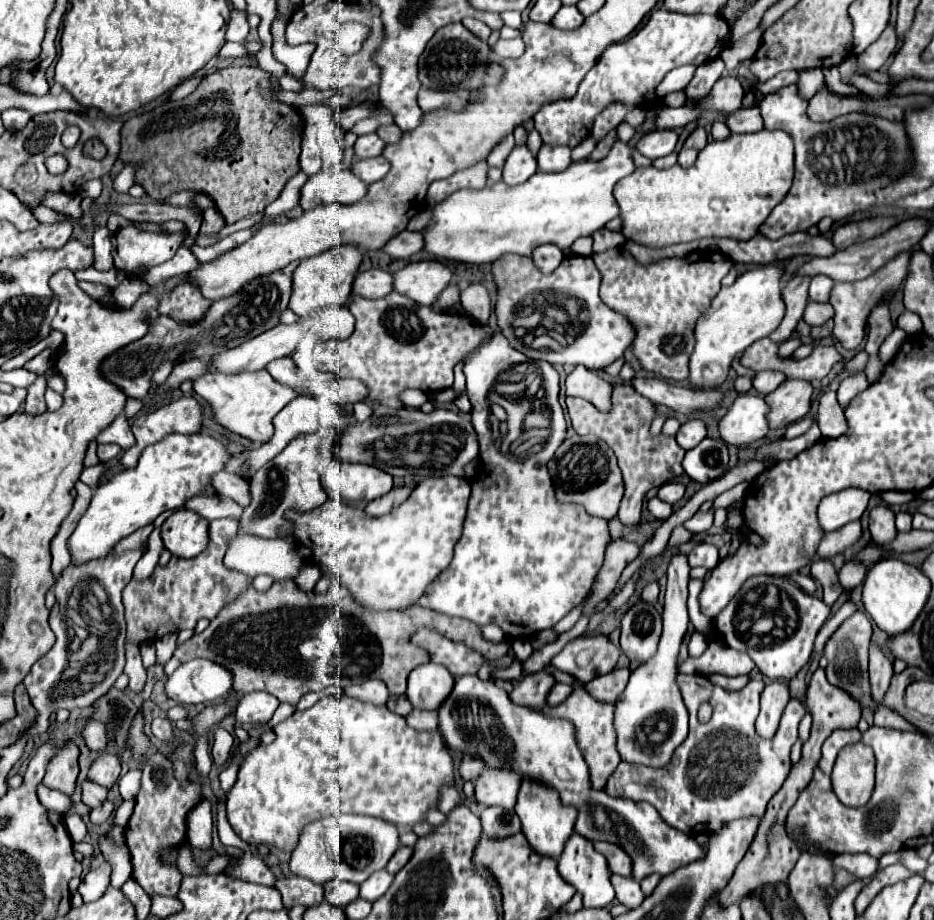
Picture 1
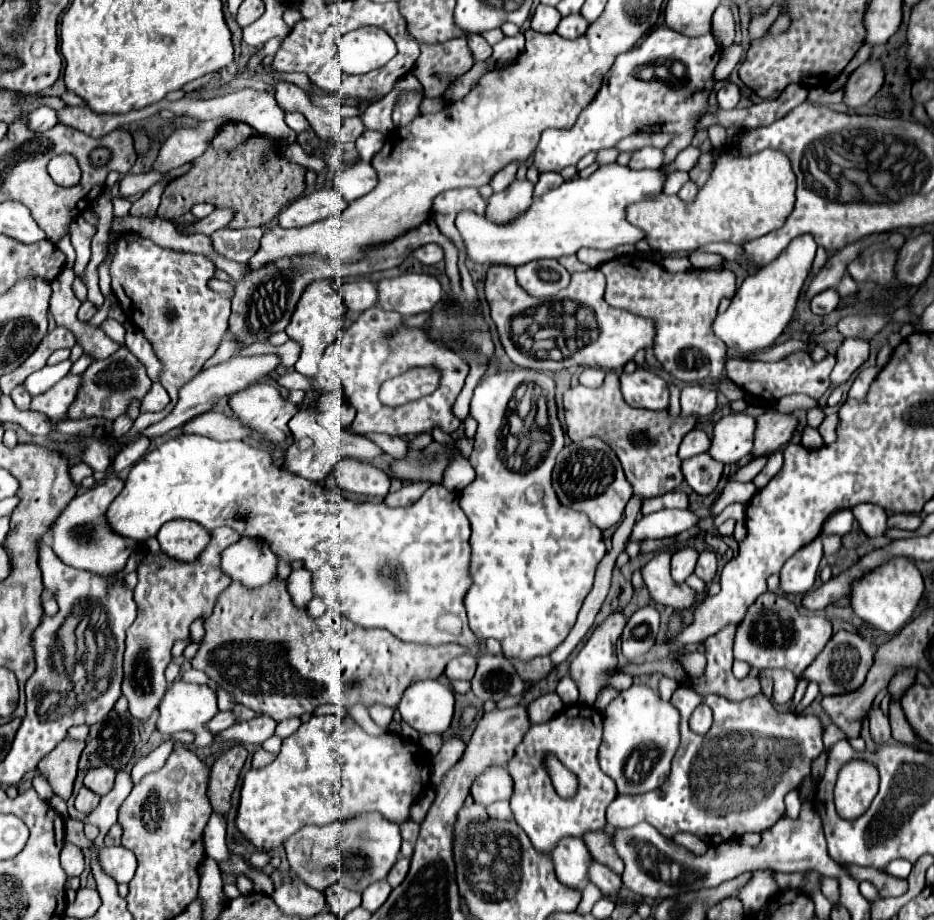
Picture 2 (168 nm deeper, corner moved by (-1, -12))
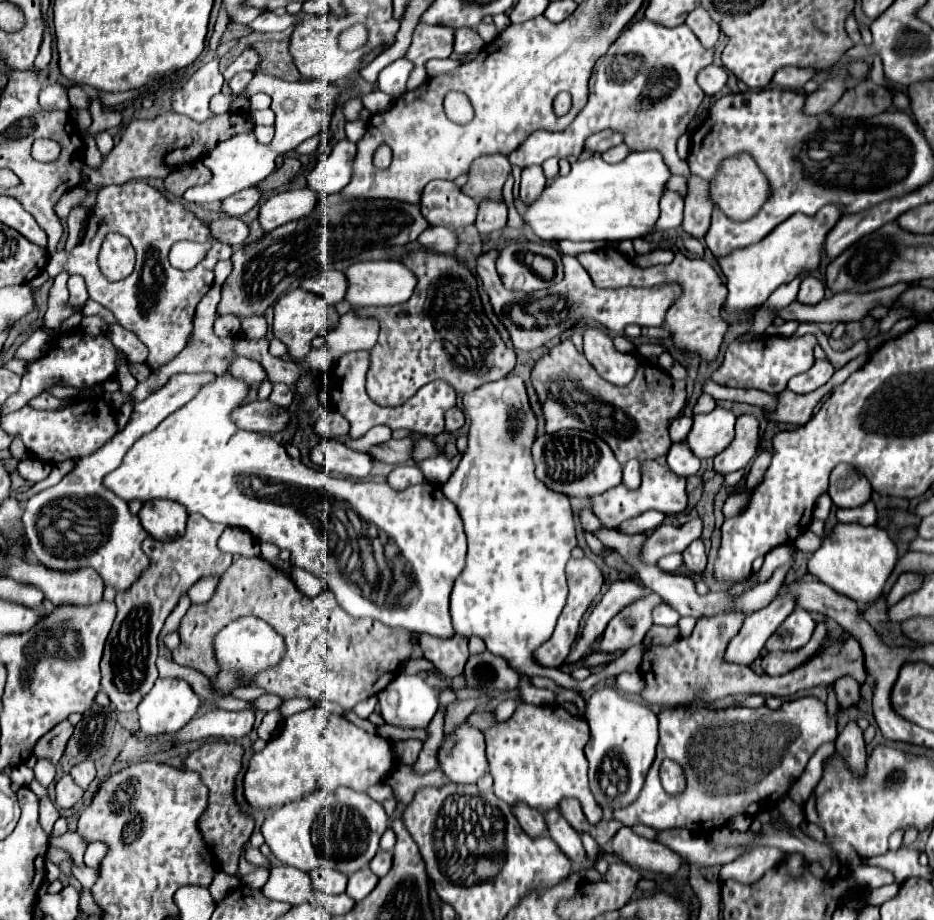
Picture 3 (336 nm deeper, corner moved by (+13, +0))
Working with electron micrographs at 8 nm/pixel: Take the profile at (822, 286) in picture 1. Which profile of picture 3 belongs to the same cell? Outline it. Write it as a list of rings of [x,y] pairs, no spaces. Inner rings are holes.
[[[807,275],[807,277],[801,281],[797,301],[805,303],[805,305],[817,305],[817,303],[823,299],[823,293],[825,293],[825,285],[823,285],[819,279]]]

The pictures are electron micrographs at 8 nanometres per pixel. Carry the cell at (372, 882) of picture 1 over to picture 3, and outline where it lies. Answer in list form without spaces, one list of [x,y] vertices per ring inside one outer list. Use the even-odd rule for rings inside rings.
[[[363,867],[361,871],[357,871],[357,875],[351,875],[349,877],[349,883],[347,883],[347,895],[355,901],[361,901],[365,899],[377,885],[379,877],[369,869],[369,867]]]

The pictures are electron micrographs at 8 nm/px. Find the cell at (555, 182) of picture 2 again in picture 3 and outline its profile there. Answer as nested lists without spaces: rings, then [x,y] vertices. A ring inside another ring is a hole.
[[[533,165],[533,167],[527,167],[523,169],[523,175],[521,175],[521,201],[525,205],[531,205],[539,195],[541,191],[545,189],[545,175],[543,175],[543,169],[539,165]]]

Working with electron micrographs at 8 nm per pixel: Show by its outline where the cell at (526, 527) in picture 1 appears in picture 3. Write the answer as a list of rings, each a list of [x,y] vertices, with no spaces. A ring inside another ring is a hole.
[[[505,377],[463,395],[463,407],[471,419],[469,447],[461,455],[461,461],[449,481],[441,487],[443,495],[459,509],[467,535],[467,565],[451,591],[451,619],[455,633],[481,637],[487,649],[493,655],[503,657],[515,671],[531,677],[551,677],[557,685],[575,689],[575,679],[571,675],[561,673],[559,669],[541,667],[533,661],[533,651],[551,637],[557,617],[565,607],[565,563],[571,559],[571,549],[577,545],[577,537],[569,499],[547,489],[535,477],[531,445],[537,421],[525,399],[525,385],[519,377]]]

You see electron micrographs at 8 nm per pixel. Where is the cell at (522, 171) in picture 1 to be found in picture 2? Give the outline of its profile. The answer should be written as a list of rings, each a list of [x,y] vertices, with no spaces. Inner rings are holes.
[[[515,179],[505,191],[493,193],[487,203],[487,217],[495,219],[497,223],[513,219],[515,215],[519,215],[519,211],[525,211],[531,205],[531,199],[533,183],[529,179]]]

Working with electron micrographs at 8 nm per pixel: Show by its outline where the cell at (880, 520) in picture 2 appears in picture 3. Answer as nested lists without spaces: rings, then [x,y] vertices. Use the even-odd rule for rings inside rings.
[[[839,467],[829,477],[827,493],[837,507],[857,507],[871,497],[871,485],[853,467]]]

